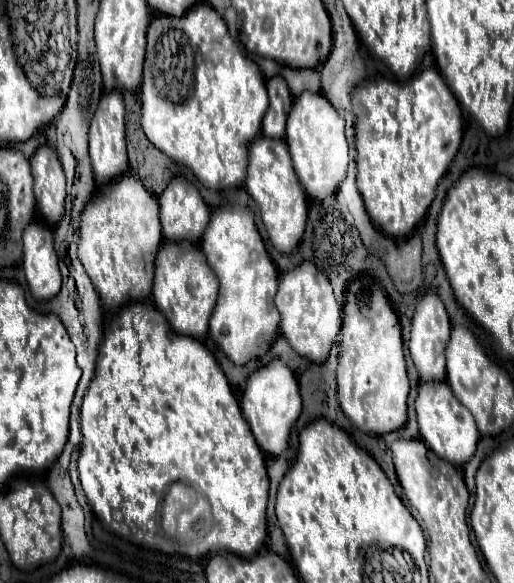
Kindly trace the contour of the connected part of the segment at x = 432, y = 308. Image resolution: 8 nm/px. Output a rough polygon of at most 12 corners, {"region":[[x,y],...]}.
{"region":[[427,294],[411,320],[409,354],[423,382],[445,380],[449,316]]}

